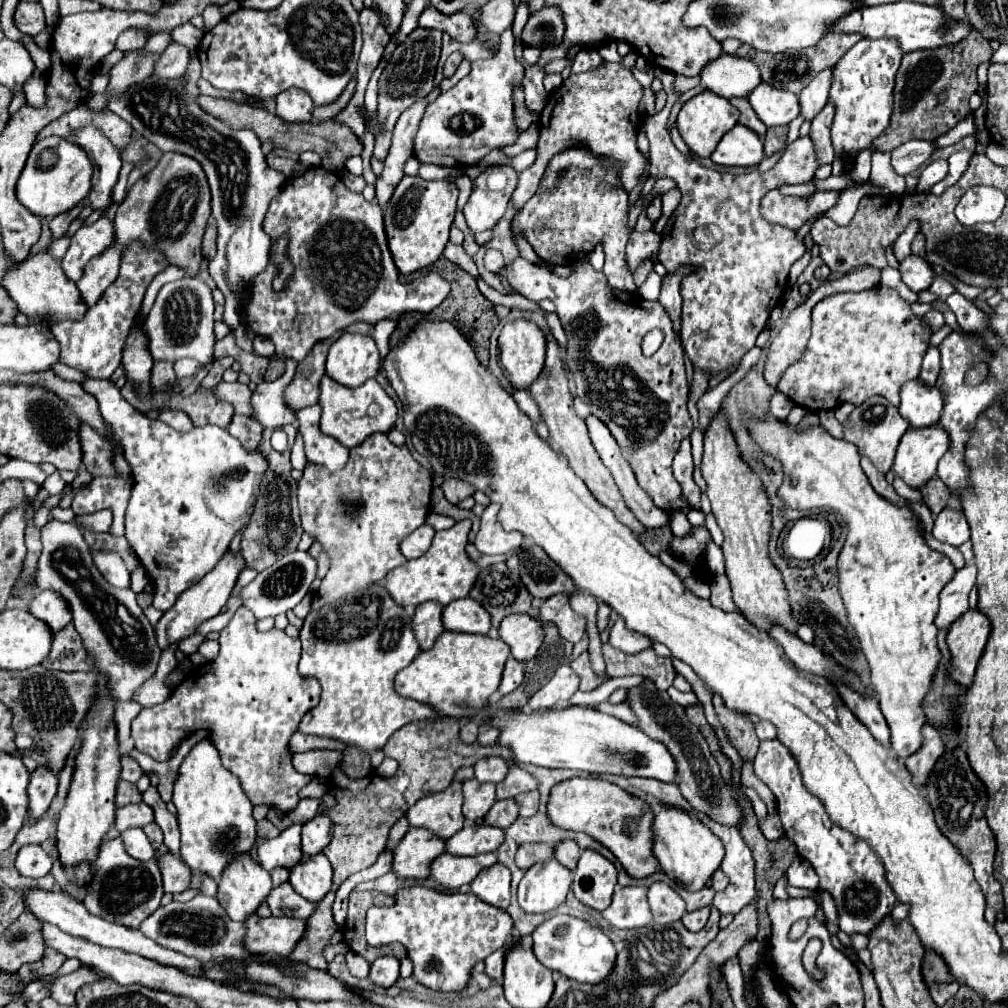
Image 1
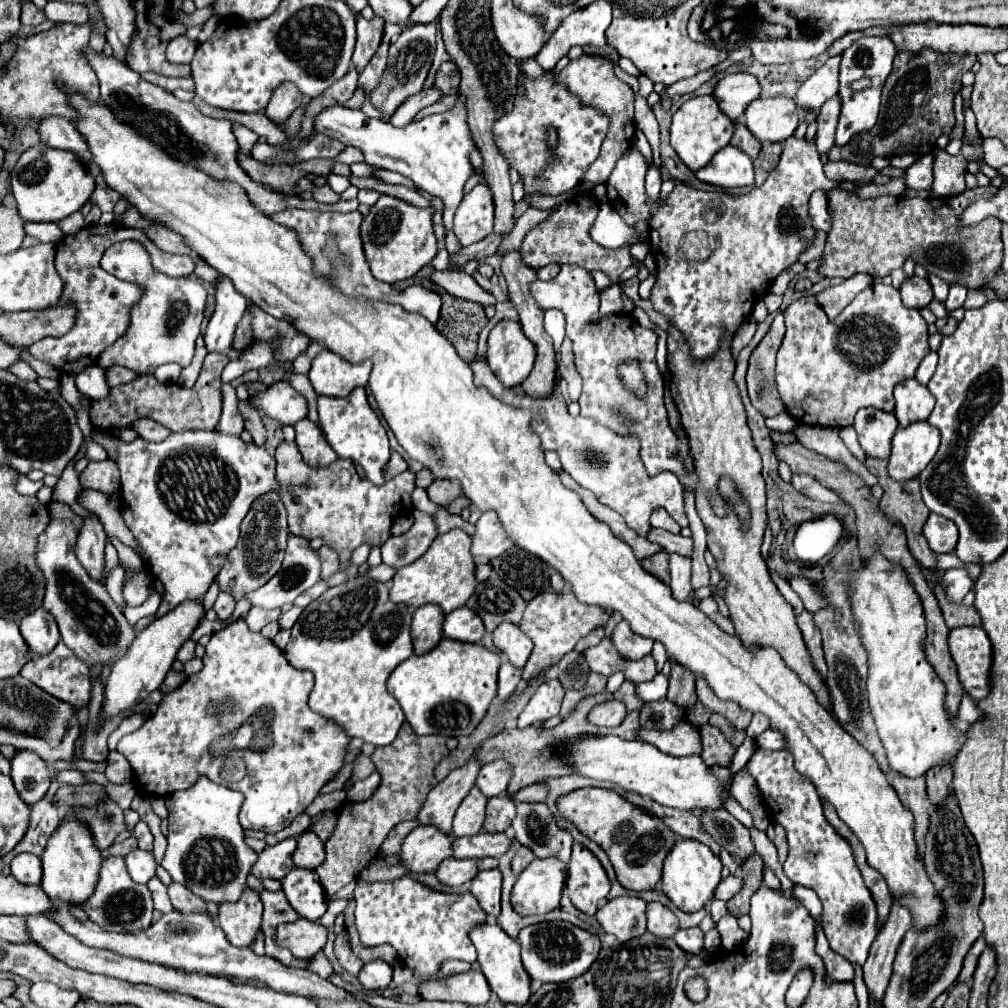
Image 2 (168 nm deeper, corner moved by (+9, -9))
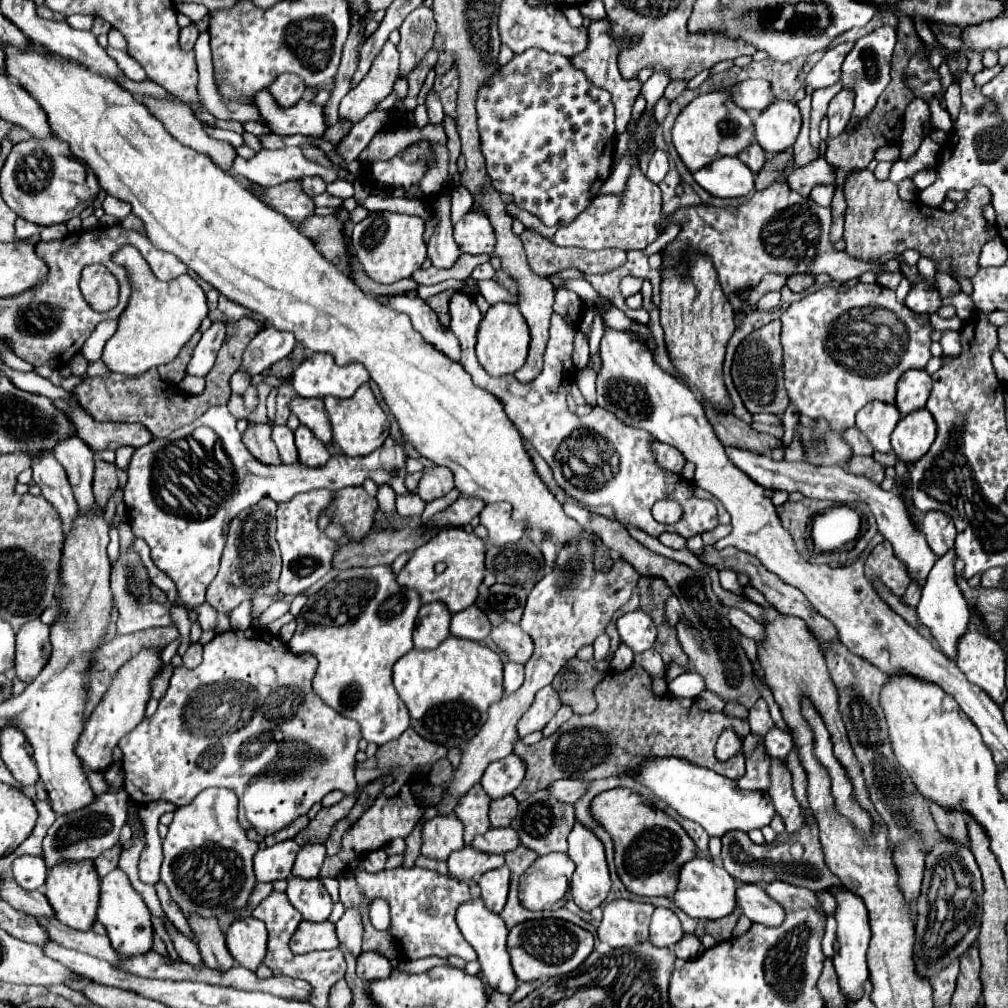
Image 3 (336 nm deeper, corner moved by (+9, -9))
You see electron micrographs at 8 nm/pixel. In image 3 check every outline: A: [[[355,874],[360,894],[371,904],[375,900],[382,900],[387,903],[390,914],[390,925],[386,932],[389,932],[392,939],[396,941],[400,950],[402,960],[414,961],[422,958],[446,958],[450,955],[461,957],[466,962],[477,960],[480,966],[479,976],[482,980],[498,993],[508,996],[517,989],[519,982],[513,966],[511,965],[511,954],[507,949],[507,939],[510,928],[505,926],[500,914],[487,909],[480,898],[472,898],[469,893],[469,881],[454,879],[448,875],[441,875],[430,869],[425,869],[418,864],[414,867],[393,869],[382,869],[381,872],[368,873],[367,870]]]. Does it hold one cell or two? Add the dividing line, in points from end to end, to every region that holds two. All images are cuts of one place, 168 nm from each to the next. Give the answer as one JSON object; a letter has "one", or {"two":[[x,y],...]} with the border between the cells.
{"A":{"two":[[471,897],[458,908],[455,919],[463,938],[474,950],[476,959]]}}

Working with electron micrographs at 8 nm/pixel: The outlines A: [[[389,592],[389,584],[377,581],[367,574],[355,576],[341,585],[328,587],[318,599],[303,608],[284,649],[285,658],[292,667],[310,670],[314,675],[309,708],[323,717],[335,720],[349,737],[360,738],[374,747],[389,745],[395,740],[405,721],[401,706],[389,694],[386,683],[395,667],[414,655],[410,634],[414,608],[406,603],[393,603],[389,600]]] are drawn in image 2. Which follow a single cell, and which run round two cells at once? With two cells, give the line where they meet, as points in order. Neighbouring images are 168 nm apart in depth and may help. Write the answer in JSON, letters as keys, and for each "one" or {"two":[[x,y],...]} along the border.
{"A":"one"}

